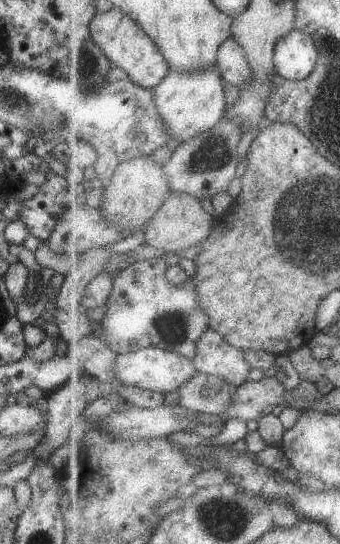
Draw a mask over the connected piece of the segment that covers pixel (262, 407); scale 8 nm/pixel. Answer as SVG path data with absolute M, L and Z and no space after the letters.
M264 377L261 381L251 381L242 385L235 394L233 405L226 415L222 415L226 422L230 418L239 420L259 421L264 416L272 414L278 406L287 402L286 386L276 377Z

